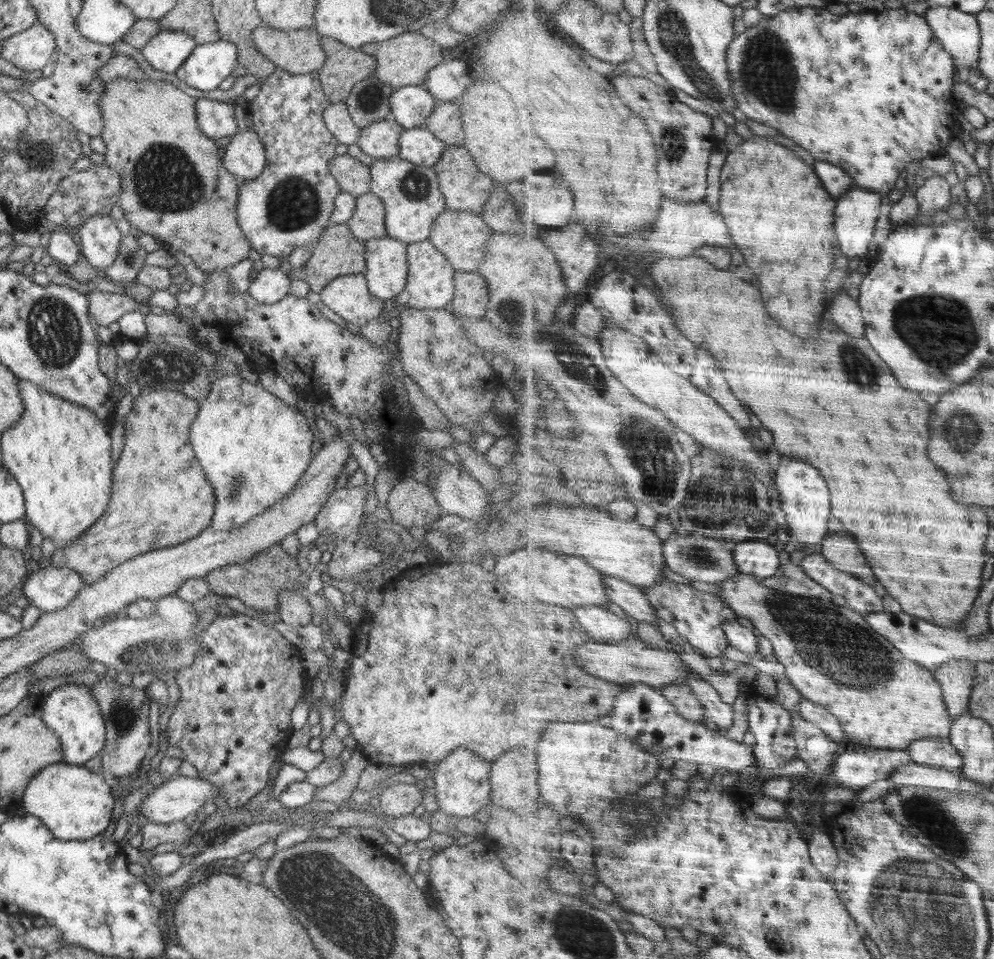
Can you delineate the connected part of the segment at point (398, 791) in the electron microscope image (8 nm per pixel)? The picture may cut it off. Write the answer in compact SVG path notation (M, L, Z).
M398 783L384 788L379 796L380 812L388 816L406 816L411 814L414 809L421 806L423 798L422 786L412 783Z

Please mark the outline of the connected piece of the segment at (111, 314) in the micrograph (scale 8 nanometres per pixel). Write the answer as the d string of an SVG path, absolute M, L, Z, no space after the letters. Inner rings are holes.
M91 290L88 294L89 316L96 326L108 326L126 312L138 311L138 302L129 295Z

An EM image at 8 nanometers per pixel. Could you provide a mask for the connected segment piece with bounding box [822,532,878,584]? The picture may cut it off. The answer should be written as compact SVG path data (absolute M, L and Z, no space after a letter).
M836 532L836 534L828 536L823 546L823 555L836 568L856 574L856 576L868 580L870 584L878 582L878 578L874 574L874 568L870 566L870 562L864 556L860 544L856 542L856 538L850 532Z

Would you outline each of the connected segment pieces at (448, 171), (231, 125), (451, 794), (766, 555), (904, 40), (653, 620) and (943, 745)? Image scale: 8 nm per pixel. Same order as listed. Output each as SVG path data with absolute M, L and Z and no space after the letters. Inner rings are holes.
M450 145L445 148L440 161L433 166L437 172L438 184L450 210L471 212L480 215L490 192L500 184L492 177L482 173L474 164L472 156L464 145Z
M198 98L196 120L200 131L214 140L236 134L238 129L234 119L234 107L235 105L218 100Z
M460 747L450 752L444 760L438 762L434 771L434 788L439 809L446 814L462 818L474 817L486 804L491 802L491 784L489 774L491 763L476 756L468 748Z
M764 540L740 544L735 550L735 555L741 572L760 580L778 574L783 565L780 550Z
M905 6L887 8L882 14L845 16L834 16L818 7L804 7L768 17L738 34L730 44L729 65L738 108L748 118L780 128L786 136L816 154L818 160L845 168L857 186L890 194L900 174L911 170L912 162L945 155L950 142L963 134L960 114L964 109L954 94L957 83L954 57L929 24L929 18L906 10Z
M606 575L606 584L609 587L611 600L620 606L630 618L636 622L647 621L656 626L660 622L658 609L650 601L650 597L644 593L644 588L632 582L626 582L622 578Z
M950 738L922 739L910 746L912 760L928 766L957 771L965 766L965 756Z

